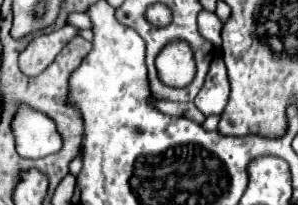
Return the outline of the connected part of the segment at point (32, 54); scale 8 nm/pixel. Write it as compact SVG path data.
M63 25L61 29L57 31L51 31L51 33L45 33L41 37L35 37L27 47L25 51L21 51L19 55L19 69L25 73L25 75L39 75L47 69L47 65L57 57L57 53L75 37L75 35L81 35L81 37L93 37L93 33L87 29L87 31L81 31L73 25Z

